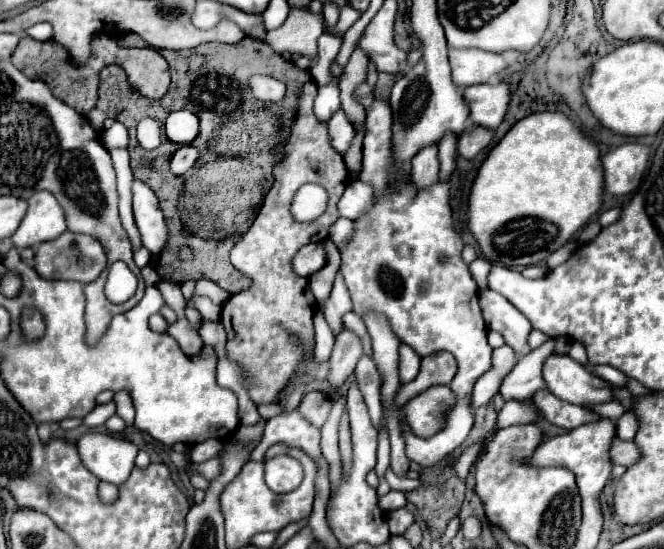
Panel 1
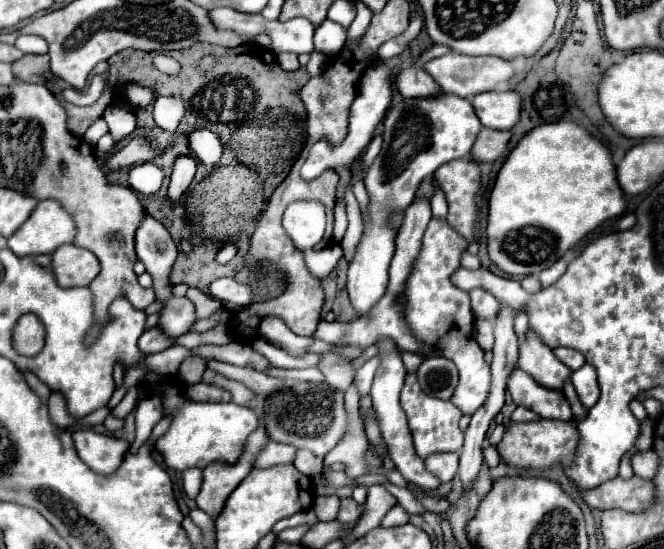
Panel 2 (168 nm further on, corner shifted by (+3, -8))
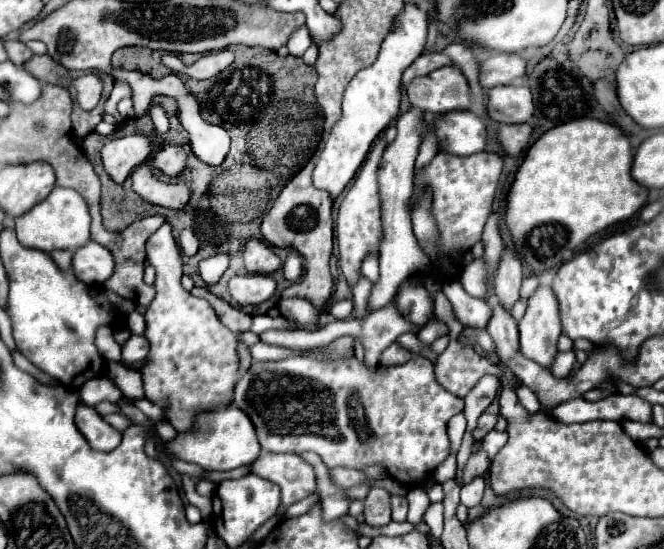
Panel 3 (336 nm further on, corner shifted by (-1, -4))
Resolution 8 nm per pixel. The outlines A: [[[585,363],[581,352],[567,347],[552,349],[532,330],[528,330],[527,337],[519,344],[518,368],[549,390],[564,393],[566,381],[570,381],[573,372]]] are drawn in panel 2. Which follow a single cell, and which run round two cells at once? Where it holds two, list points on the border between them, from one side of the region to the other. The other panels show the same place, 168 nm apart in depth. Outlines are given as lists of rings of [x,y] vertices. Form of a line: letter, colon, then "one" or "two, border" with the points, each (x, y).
A: two, border (553, 349), (553, 353), (573, 371)

